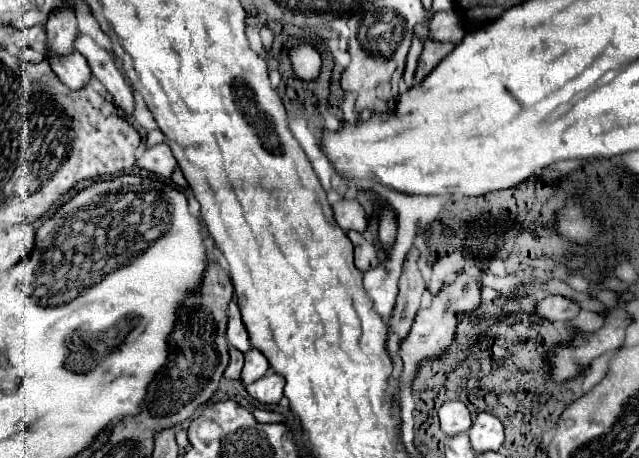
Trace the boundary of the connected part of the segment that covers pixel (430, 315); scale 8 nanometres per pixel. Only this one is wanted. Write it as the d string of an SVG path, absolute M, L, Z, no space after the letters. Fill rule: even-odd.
M459 272L449 284L445 284L439 290L439 294L433 296L431 304L417 312L415 324L411 326L411 332L401 342L401 358L405 364L401 378L411 384L421 360L443 356L449 350L451 340L455 336L455 326L457 326L455 314L461 310L475 310L475 308L479 308L479 304L481 304L481 280L479 280L479 276L469 276L465 272Z

